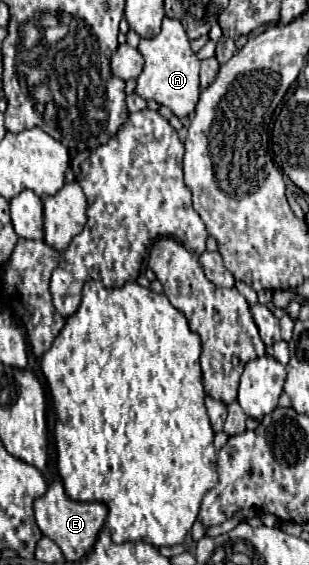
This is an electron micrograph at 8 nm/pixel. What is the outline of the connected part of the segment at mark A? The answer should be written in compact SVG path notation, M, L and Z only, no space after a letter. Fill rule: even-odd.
M164 18L160 34L154 38L142 38L138 50L144 56L144 70L136 80L136 94L144 100L156 100L162 106L168 106L178 118L188 118L194 112L200 96L200 60L190 48L190 40L186 36L184 26L176 18Z

